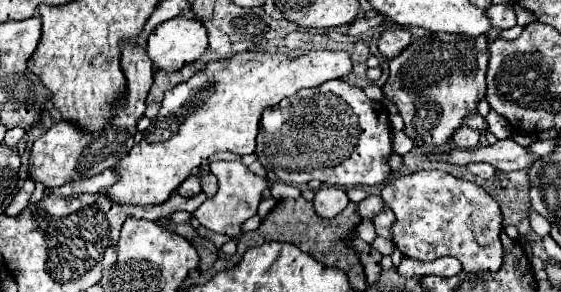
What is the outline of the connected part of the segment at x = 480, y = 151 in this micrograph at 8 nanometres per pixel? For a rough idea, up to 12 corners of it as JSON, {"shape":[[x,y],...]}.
{"shape":[[513,139],[473,151],[453,149],[443,159],[455,165],[487,161],[499,171],[531,169],[537,155]]}

